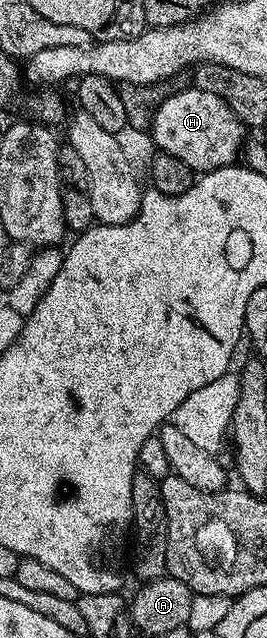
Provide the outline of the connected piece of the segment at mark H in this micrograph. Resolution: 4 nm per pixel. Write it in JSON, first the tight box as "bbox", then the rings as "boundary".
{"bbox":[151,87,246,174],"boundary":[[[188,87],[182,92],[174,91],[166,96],[157,107],[151,129],[153,140],[157,143],[156,151],[179,158],[179,162],[183,162],[197,174],[236,165],[246,143],[245,125],[233,113],[231,106],[227,106],[227,102],[219,98],[219,94],[207,94],[207,90]]]}

